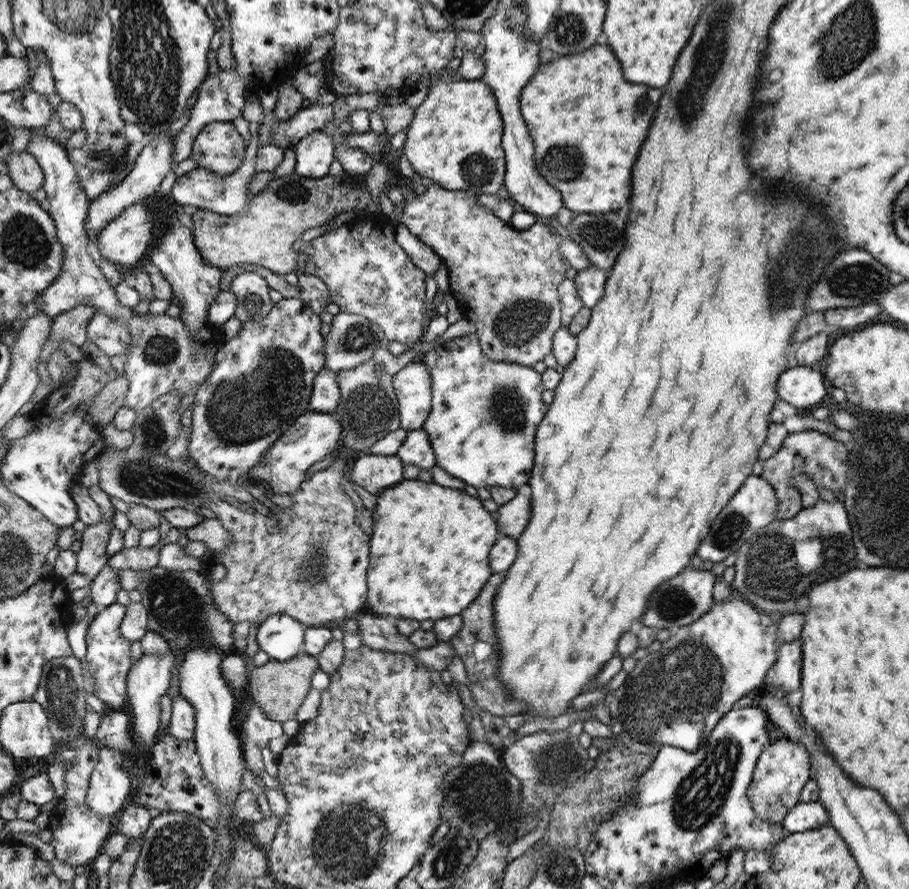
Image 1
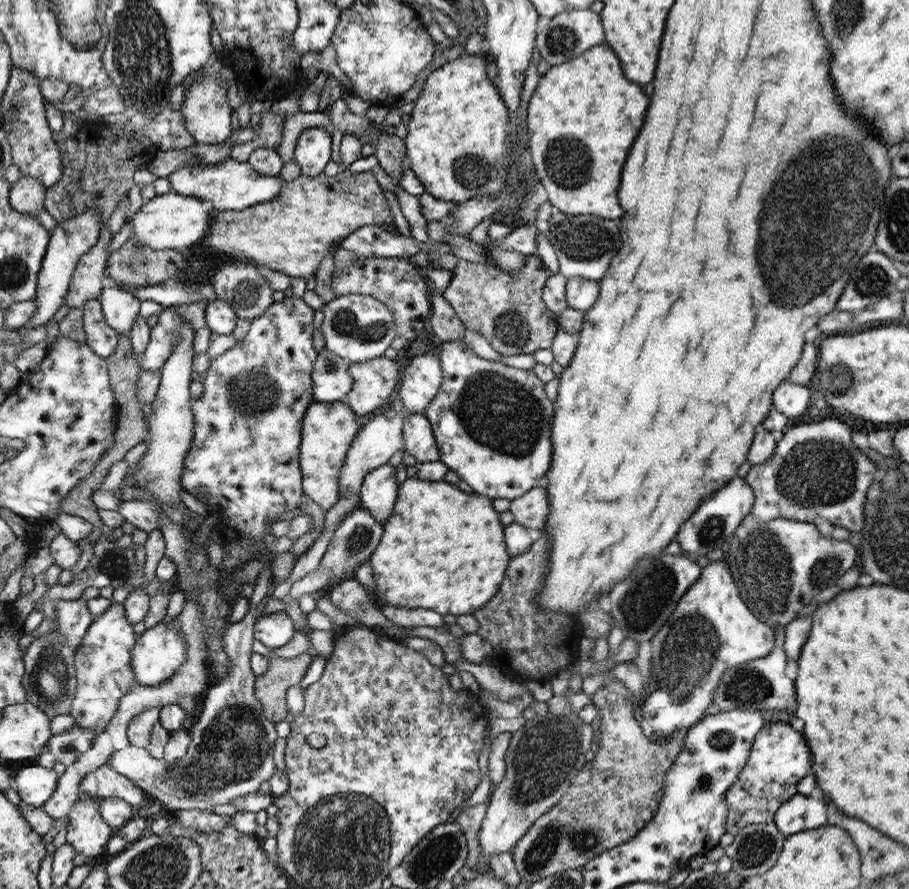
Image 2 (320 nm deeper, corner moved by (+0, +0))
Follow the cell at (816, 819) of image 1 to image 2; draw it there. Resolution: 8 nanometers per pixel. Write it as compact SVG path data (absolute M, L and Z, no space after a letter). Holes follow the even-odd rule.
M795 795L778 810L773 823L785 836L824 827L828 824L828 801L817 797Z

